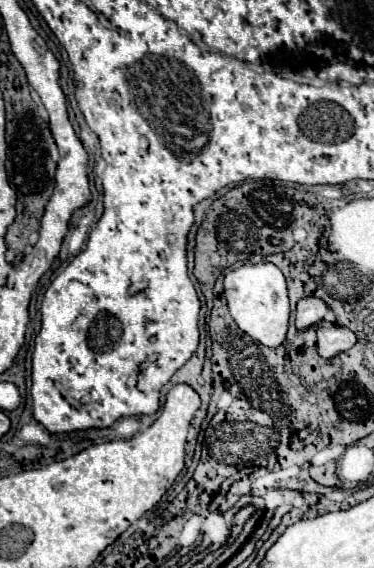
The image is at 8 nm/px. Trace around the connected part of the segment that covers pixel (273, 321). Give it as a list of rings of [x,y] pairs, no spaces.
[[[255,264],[255,266],[241,266],[225,274],[225,298],[229,304],[229,312],[237,326],[261,342],[263,346],[277,348],[283,344],[287,336],[289,324],[289,298],[285,276],[273,264]]]

